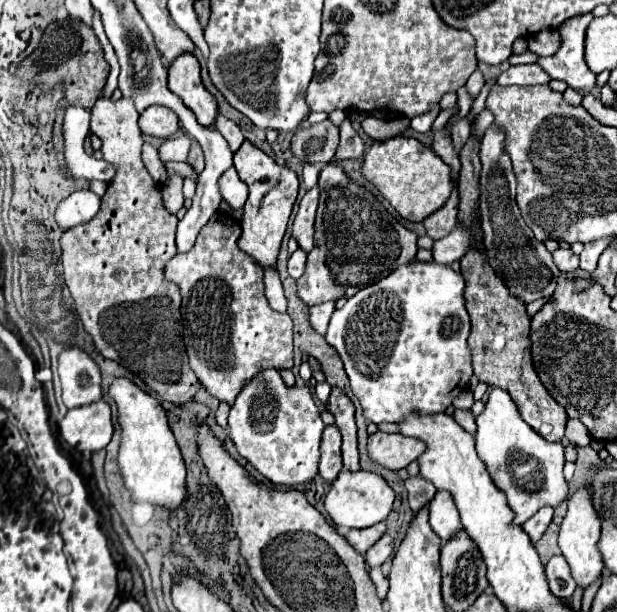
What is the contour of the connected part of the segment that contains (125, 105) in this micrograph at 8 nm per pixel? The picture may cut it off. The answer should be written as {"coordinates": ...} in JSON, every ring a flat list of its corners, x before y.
{"coordinates":[[122,97,118,101,112,101,112,99,98,99,96,105,92,107,92,119,90,119,90,129,94,135,98,135,102,139,102,155,104,155,104,161,108,161,114,169,116,169,116,175,114,179,108,183,108,189,102,197,102,205,100,205,100,211,98,215,90,221,90,223,84,223,84,225,76,225,68,231,64,231,62,239,60,239,60,247,62,247,62,265,64,265,64,283,66,287,70,289,70,295,74,299,74,307,80,315,80,321,84,325,84,329,92,335,94,339,94,345,96,349,108,357,108,359,114,359,118,361,122,367,126,367,128,371,136,373,152,391,156,391,162,399,166,401,172,401,176,405,182,405,186,401,192,401,194,399,194,393,198,389,198,379,196,375,192,373,192,369,188,367,188,357,186,357,186,349,184,349,184,339,182,339,182,319,180,319,180,291,174,283,166,281,164,279,164,267,166,267,166,261,172,259,172,255,176,255,176,243,174,243,174,235,176,235,176,215,170,215,164,205,162,205,162,195,160,195,160,183,156,183,150,173,146,171,142,159,140,159,140,147,144,143,142,139,142,131,138,127,138,111,134,107,134,101,128,99,128,97]]}

